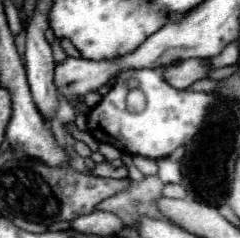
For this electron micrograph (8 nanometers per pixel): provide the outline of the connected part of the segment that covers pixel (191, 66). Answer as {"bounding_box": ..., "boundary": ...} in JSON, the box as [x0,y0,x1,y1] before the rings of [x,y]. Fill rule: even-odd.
{"bounding_box":[163,58,209,90],"boundary":[[[191,58],[187,62],[179,62],[175,66],[167,66],[167,70],[163,72],[163,78],[167,84],[171,84],[177,90],[185,90],[187,86],[191,86],[193,82],[205,78],[209,72],[207,66],[203,66],[201,60]]]}

